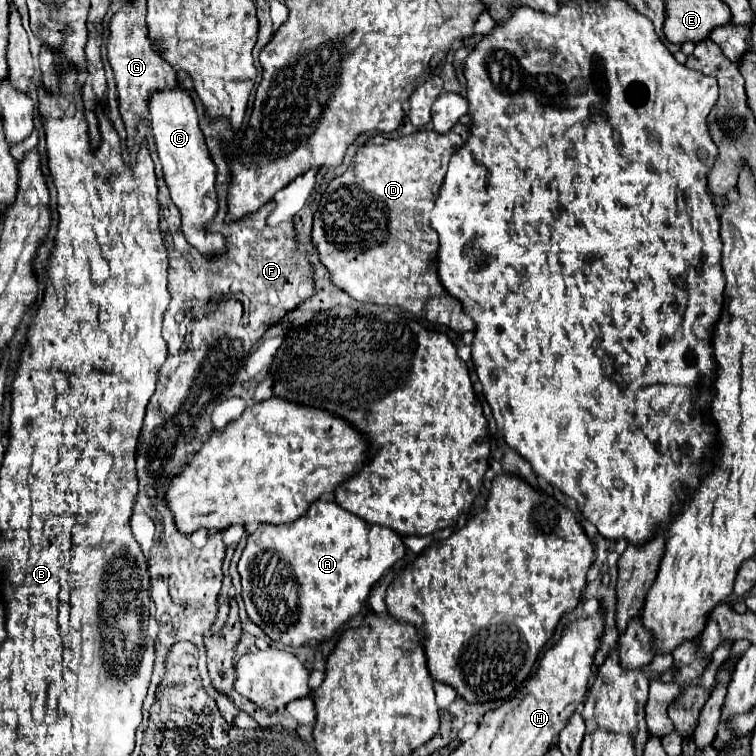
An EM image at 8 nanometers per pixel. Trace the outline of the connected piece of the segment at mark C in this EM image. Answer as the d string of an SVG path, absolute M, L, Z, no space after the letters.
M180 87L164 93L154 93L150 101L150 121L170 197L182 215L182 231L186 241L196 247L204 257L220 257L222 253L226 253L226 239L224 235L206 229L206 225L218 213L216 165L206 149L190 95Z

